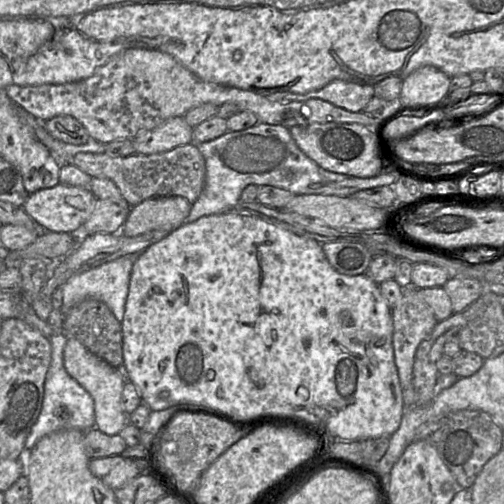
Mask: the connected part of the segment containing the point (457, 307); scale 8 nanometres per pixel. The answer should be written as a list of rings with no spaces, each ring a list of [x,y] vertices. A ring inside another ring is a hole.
[[[468,277],[449,278],[442,287],[450,297],[453,313],[464,311],[487,289],[481,281]]]

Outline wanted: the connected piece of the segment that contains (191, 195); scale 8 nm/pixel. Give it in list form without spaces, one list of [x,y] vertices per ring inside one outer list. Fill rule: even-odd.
[[[196,143],[182,145],[168,152],[133,154],[127,157],[80,152],[73,157],[71,163],[91,177],[111,179],[131,207],[146,199],[163,196],[181,196],[193,204],[205,185],[205,159]]]

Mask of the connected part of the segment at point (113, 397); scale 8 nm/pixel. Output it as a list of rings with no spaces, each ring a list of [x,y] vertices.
[[[68,337],[64,347],[64,366],[70,376],[93,397],[95,427],[108,435],[119,434],[129,422],[129,415],[126,414],[122,406],[122,391],[125,384],[117,367],[111,366],[105,360],[90,352],[73,337]]]

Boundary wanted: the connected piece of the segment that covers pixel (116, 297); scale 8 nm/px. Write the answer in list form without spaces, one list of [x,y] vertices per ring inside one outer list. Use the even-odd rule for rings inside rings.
[[[141,252],[126,254],[113,261],[72,276],[61,286],[63,290],[63,304],[60,310],[62,313],[66,315],[74,305],[87,298],[95,298],[106,303],[118,321],[123,321],[129,291],[130,276],[133,265],[140,253]]]

